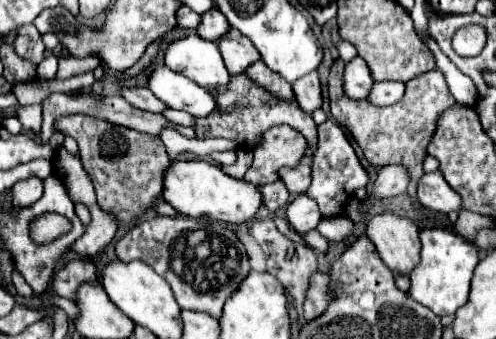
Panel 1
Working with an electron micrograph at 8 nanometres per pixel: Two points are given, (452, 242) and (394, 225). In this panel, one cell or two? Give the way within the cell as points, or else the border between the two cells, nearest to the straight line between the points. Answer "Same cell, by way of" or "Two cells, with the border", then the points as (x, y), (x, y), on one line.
Two cells, with the border (409, 276), (410, 273), (412, 273), (412, 271), (417, 267), (417, 264), (419, 264), (421, 259), (421, 241), (419, 236), (420, 229)

